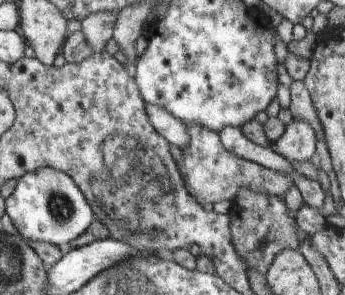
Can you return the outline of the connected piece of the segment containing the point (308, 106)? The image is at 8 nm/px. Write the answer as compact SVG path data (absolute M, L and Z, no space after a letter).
M293 81L290 85L291 103L290 110L294 120L305 120L316 130L316 140L324 137L324 128L320 117L313 104L312 95L308 88L305 88L304 81Z

